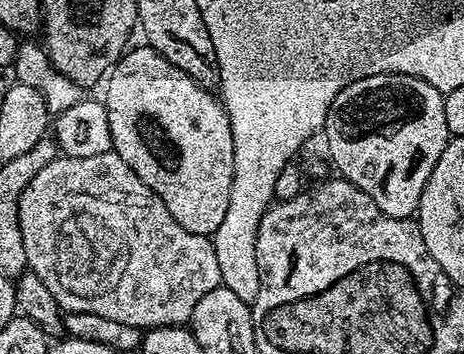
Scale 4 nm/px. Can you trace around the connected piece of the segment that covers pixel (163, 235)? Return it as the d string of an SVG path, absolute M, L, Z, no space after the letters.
M114 150L109 153L97 153L97 157L57 157L25 185L25 189L19 195L19 224L21 225L21 241L25 241L25 257L29 270L41 277L49 288L49 293L58 301L64 312L70 313L97 313L101 317L110 317L113 321L121 321L121 325L133 325L140 329L152 327L181 327L190 324L193 308L197 301L205 297L213 289L222 284L221 265L217 265L217 249L214 242L208 236L189 233L185 225L177 225L173 213L165 209L165 201L121 161L121 157L115 154Z

